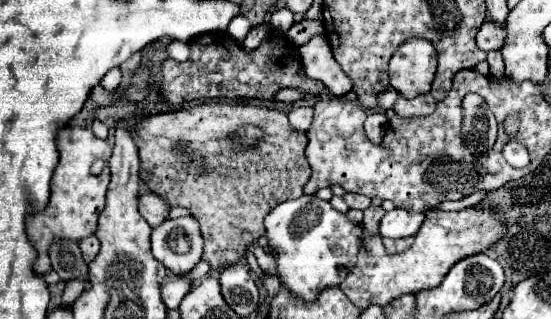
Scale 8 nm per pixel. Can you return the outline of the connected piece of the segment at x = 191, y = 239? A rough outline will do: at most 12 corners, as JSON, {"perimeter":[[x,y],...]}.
{"perimeter":[[194,217],[152,231],[154,257],[186,277],[204,253]]}

